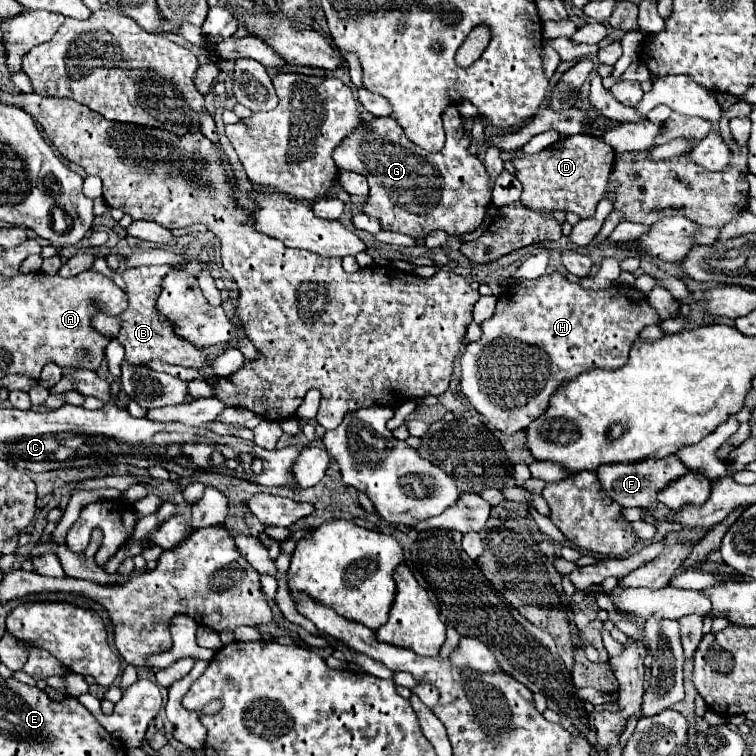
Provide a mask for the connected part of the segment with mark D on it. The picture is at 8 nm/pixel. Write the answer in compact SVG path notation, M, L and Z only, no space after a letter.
M572 135L562 147L548 147L536 155L514 155L516 177L524 185L520 203L534 211L570 211L580 219L594 217L596 205L606 191L606 177L614 165L614 149L594 135Z

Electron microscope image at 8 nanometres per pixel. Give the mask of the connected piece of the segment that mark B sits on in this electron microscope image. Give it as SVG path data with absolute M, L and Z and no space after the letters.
M150 265L150 267L134 267L134 269L126 269L122 273L124 281L126 281L126 295L128 295L128 309L120 315L122 319L122 329L118 333L118 341L124 345L126 349L126 359L134 365L144 365L152 359L160 359L166 361L170 365L182 365L182 367L202 367L206 355L202 353L202 349L198 347L190 347L188 343L182 343L182 339L178 339L170 327L166 327L166 319L162 319L156 311L154 311L154 299L158 299L158 291L162 285L164 275L170 269L184 269L184 267L172 267L172 265Z

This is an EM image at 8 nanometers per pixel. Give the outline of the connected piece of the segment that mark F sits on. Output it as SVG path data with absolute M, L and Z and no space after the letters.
M664 457L664 459L644 459L644 461L636 461L636 463L618 463L618 465L602 465L596 475L600 481L602 491L606 491L606 495L616 501L622 507L650 507L656 503L656 493L666 487L668 483L676 481L678 477L682 477L688 469L674 457Z

